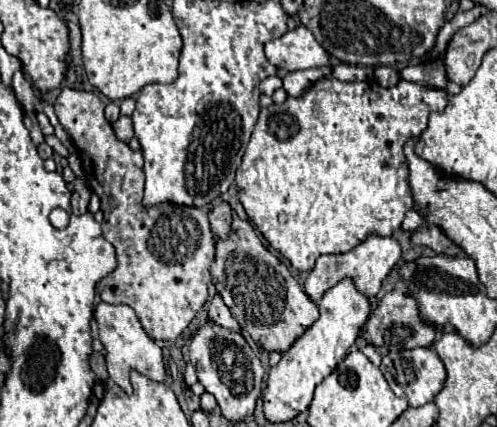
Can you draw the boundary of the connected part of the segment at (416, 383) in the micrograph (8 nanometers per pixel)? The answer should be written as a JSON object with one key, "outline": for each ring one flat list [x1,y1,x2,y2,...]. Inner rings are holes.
{"outline":[[413,348,413,350,403,350,399,354,387,354,383,358,381,372,389,382,391,390,403,396,409,402,409,406,423,406,431,402,435,394,443,388,445,376,447,376,445,366,433,348]]}

